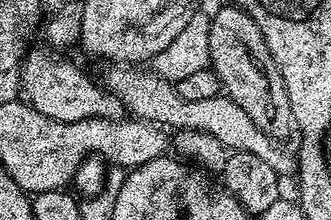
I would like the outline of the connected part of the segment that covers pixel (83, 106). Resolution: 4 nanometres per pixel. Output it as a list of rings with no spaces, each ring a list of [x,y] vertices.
[[[28,49],[23,56],[23,69],[21,71],[21,90],[25,95],[26,101],[37,112],[41,112],[41,116],[49,116],[58,122],[76,122],[77,120],[85,120],[86,118],[116,118],[124,113],[123,105],[117,100],[117,96],[113,96],[102,85],[91,83],[86,72],[79,66],[74,66],[71,62],[66,62],[66,57],[60,56],[58,53],[52,52],[50,49],[43,50]]]

